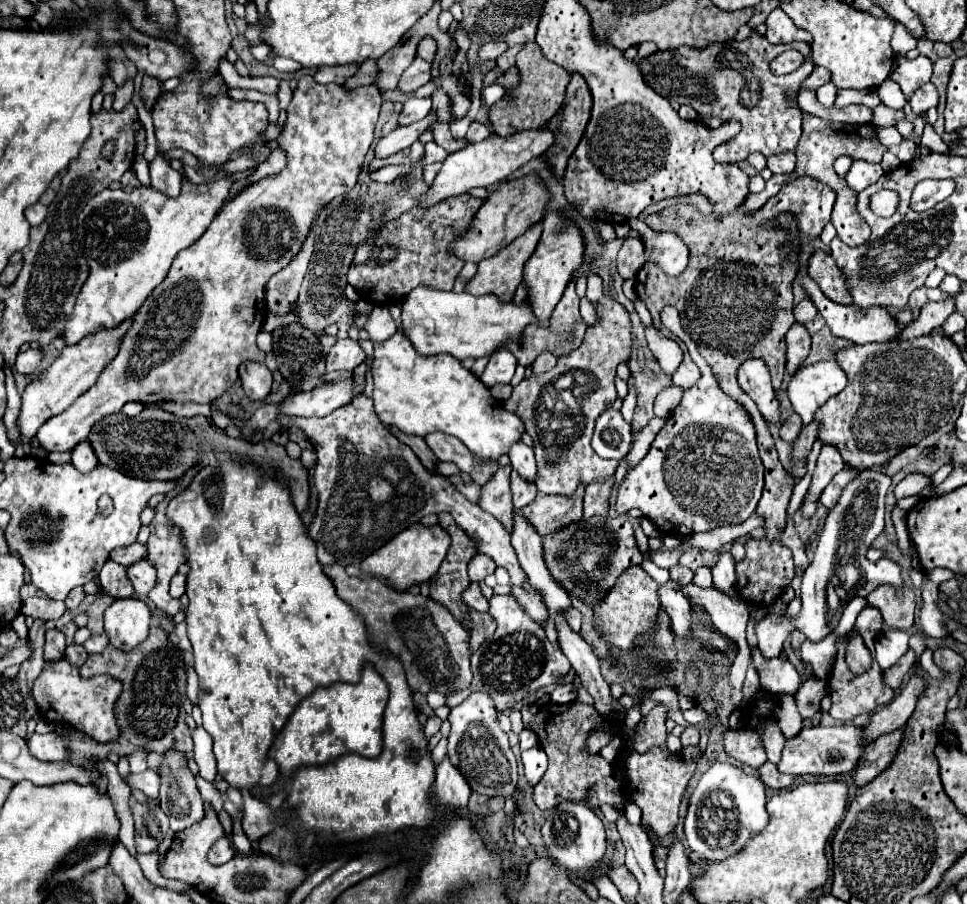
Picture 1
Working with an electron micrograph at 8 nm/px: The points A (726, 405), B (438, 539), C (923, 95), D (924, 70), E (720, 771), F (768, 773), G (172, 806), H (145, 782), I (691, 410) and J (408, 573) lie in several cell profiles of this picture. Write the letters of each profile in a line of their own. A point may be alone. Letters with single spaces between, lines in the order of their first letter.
A I
B J
C
D
E
F
G
H

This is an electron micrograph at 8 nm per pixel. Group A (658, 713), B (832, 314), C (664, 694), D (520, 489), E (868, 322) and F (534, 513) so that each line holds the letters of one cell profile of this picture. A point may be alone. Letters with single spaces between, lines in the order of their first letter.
A
B E
C
D
F

